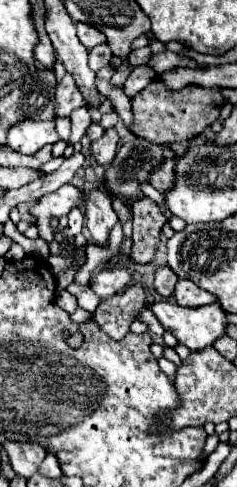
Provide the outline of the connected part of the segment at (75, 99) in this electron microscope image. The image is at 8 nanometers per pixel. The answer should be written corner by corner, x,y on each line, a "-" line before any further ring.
67,72
65,78
57,84
57,116
69,116
75,108
85,104
87,102
75,84
75,78

